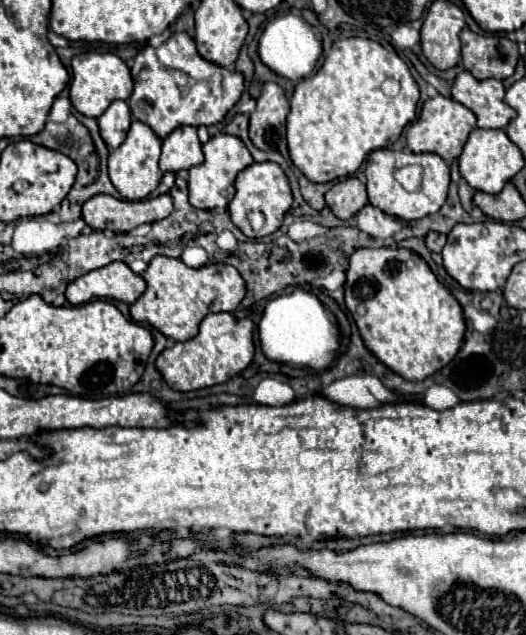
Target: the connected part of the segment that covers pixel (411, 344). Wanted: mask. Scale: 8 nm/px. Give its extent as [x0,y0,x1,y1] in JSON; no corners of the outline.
[345,249,465,381]

